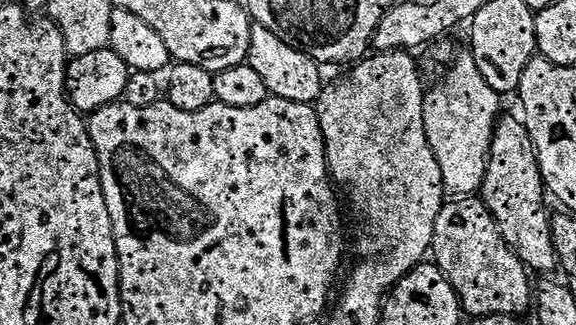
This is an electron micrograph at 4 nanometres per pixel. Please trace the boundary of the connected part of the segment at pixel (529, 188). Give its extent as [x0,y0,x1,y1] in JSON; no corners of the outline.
[480,116,559,274]

